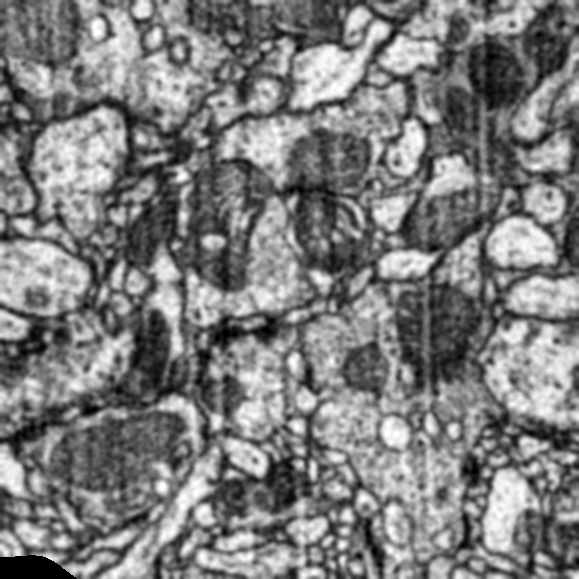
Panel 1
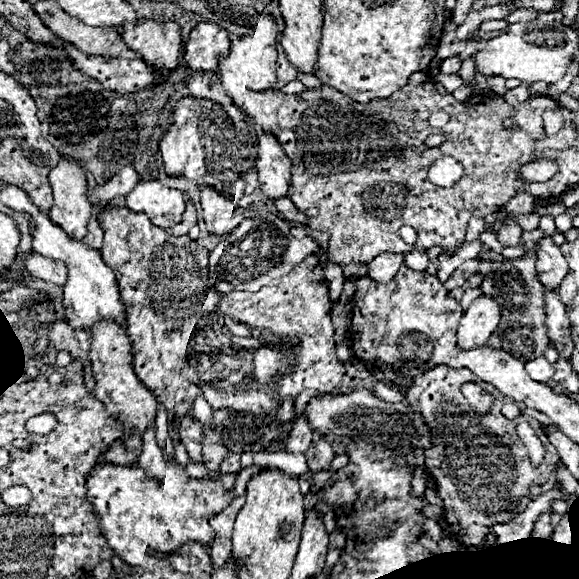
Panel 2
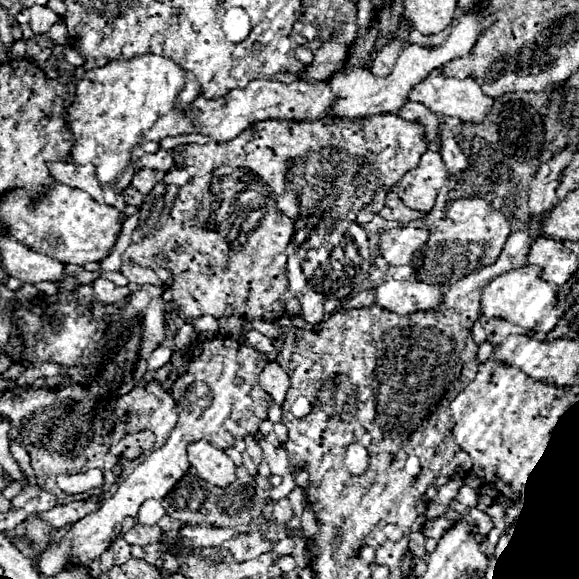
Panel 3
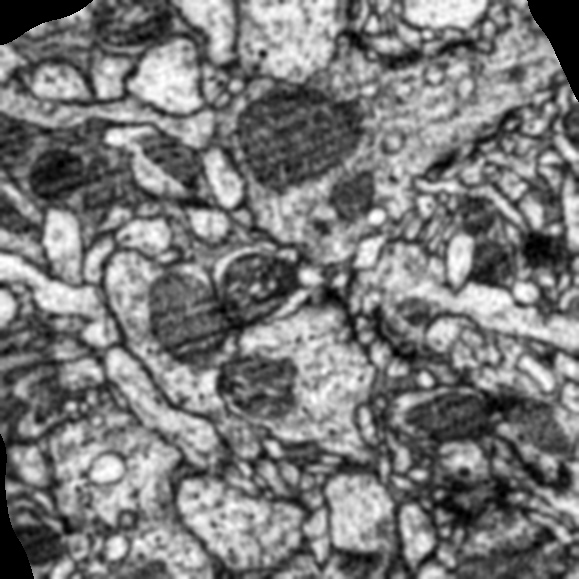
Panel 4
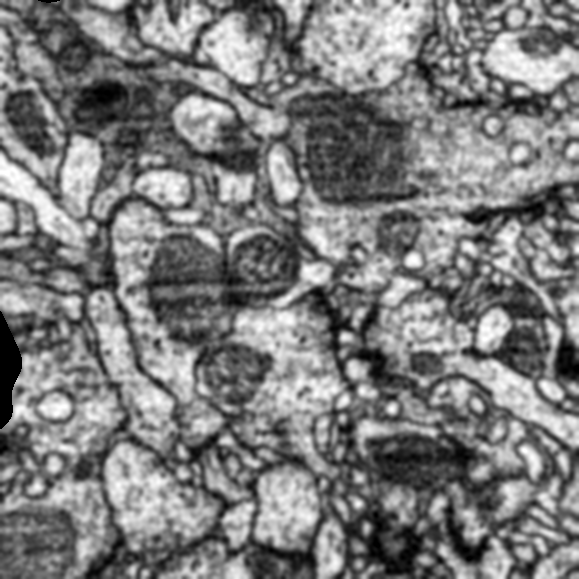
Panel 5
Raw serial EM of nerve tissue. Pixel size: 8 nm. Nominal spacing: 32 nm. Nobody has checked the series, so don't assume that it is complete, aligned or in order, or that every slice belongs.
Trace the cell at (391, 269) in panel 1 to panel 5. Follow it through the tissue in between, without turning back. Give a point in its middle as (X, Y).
(282, 173)

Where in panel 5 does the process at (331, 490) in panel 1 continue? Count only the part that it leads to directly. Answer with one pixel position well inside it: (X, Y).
(505, 240)

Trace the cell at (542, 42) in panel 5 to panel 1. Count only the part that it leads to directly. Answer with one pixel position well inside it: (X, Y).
(512, 525)

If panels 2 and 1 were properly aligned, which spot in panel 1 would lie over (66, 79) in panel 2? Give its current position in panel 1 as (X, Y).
(533, 70)

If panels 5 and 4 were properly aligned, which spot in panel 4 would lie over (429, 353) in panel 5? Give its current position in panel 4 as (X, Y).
(413, 298)

